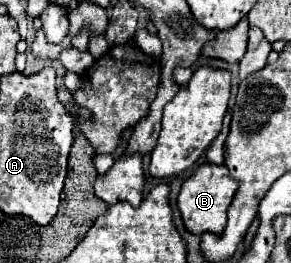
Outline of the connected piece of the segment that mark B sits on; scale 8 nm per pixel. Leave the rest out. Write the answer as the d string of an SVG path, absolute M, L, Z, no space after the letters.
M200 165L184 183L178 195L178 209L182 213L182 221L186 229L194 235L202 235L206 231L220 233L226 227L226 209L234 197L236 181L228 175L226 165Z

